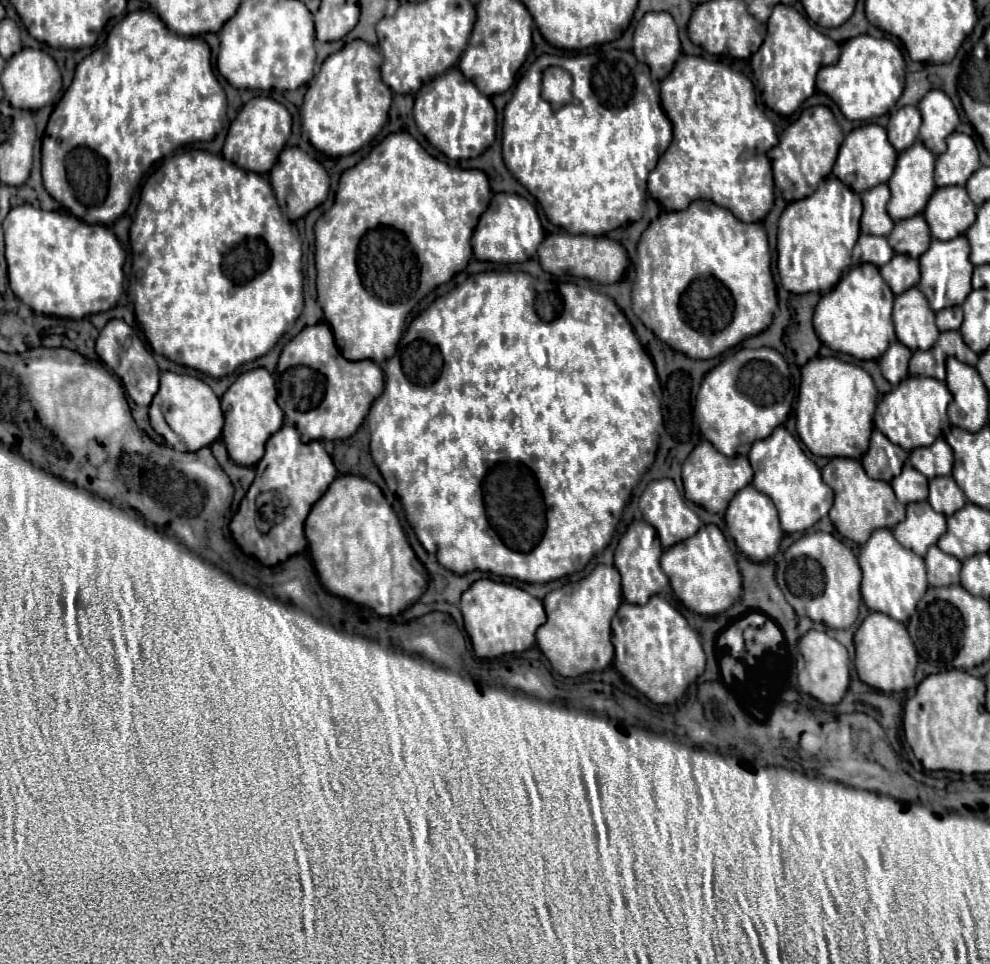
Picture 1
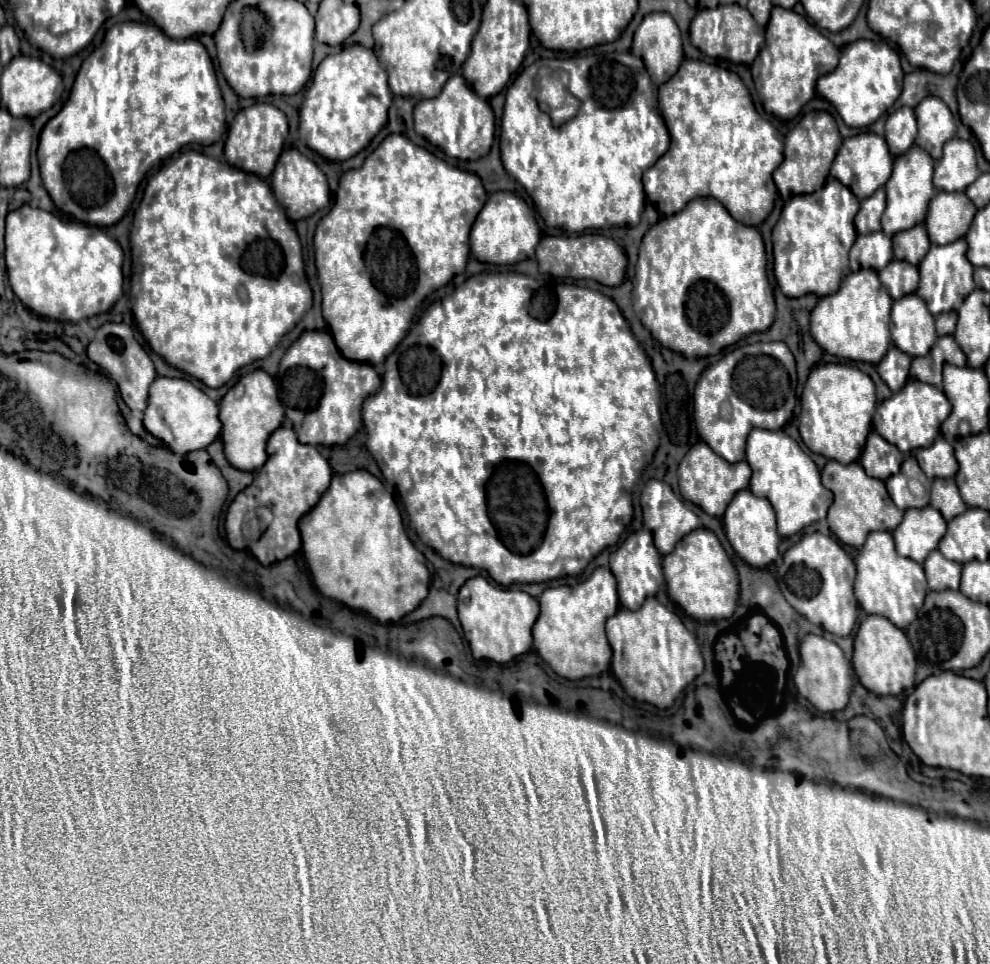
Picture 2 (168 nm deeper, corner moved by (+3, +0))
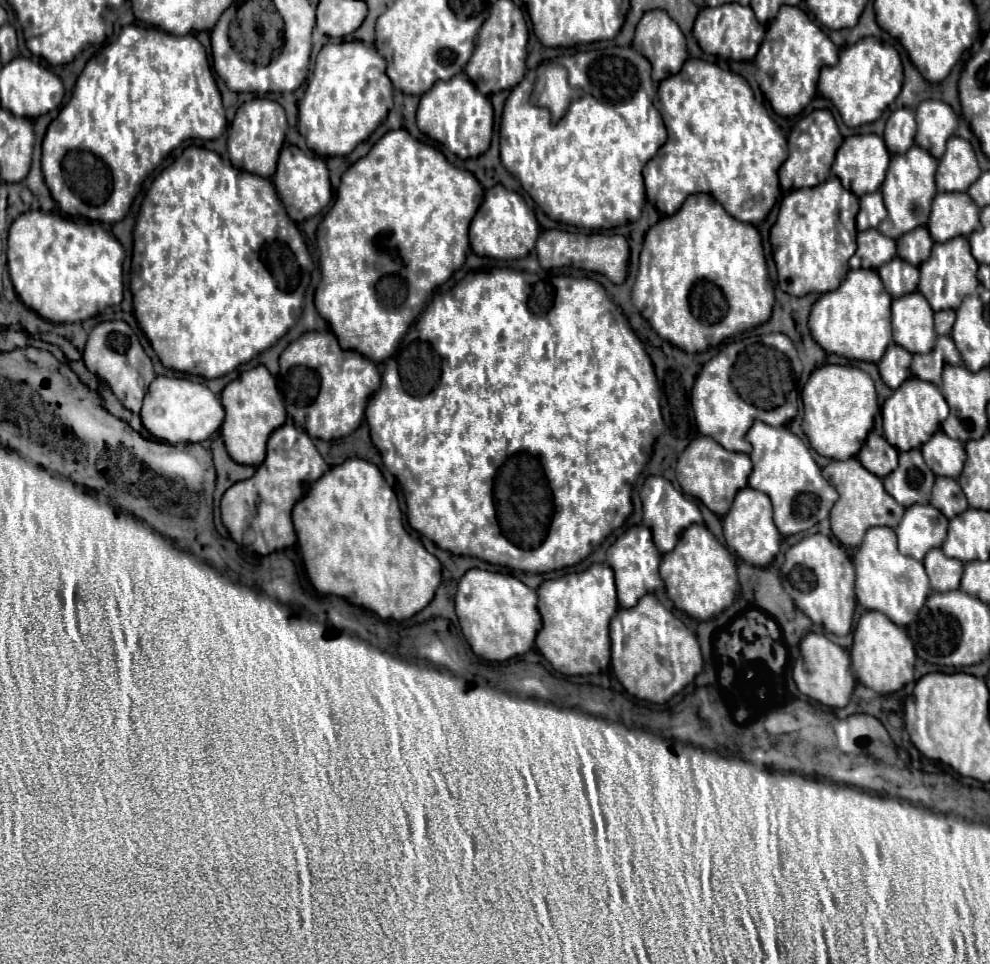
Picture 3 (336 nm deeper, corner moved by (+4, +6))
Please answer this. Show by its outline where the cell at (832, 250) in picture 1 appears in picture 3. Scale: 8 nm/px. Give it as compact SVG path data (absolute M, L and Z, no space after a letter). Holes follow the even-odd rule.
M829 177L823 185L791 191L779 205L779 217L771 227L773 259L777 265L779 287L789 295L827 293L837 289L849 271L847 261L855 253L855 215L859 199L841 185L837 177Z

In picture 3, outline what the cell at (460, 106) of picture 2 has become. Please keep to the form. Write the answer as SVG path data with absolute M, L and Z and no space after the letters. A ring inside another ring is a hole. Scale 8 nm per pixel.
M459 73L451 81L439 81L439 85L433 85L431 91L421 95L417 109L417 127L461 159L479 157L491 143L493 107L489 99L481 95L463 73Z

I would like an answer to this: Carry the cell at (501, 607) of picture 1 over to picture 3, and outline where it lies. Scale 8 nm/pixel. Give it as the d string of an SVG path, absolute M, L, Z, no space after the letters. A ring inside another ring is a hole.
M469 569L459 581L455 597L455 611L465 639L477 657L489 661L507 661L533 647L535 633L541 625L535 605L537 593L519 579L483 569Z

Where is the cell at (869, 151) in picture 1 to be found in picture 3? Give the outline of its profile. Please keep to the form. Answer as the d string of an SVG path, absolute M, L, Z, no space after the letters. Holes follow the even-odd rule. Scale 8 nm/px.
M867 133L867 135L851 135L843 141L843 145L837 151L837 159L833 163L833 173L843 181L845 189L851 189L851 193L861 197L863 193L873 193L875 189L881 187L887 167L889 167L889 151L883 145L883 137Z

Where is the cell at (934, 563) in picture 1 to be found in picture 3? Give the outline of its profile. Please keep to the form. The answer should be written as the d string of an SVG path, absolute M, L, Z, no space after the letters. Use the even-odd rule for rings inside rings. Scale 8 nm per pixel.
M931 549L925 555L923 565L927 569L933 591L947 591L959 587L959 577L963 573L961 561L947 557L941 549Z

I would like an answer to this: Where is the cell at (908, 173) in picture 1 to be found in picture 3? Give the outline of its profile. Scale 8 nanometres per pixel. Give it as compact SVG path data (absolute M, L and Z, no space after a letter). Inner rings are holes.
M913 145L903 155L893 155L891 157L887 177L881 185L881 193L883 193L885 207L887 207L887 219L881 221L881 225L877 227L881 233L887 233L887 237L897 239L903 233L927 223L927 217L929 217L929 211L931 211L931 201L937 193L937 189L935 189L935 169L937 169L935 157L931 157L931 153L927 153L923 147L917 147L917 145Z

